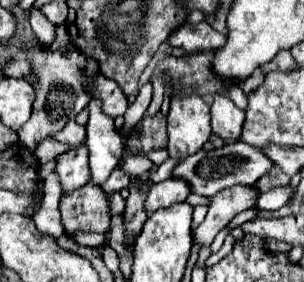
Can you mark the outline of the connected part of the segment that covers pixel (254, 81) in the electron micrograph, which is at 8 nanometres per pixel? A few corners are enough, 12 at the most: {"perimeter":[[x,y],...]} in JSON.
{"perimeter":[[260,69],[242,84],[244,93],[263,84],[264,75]]}

